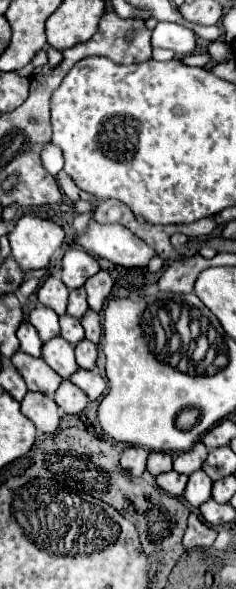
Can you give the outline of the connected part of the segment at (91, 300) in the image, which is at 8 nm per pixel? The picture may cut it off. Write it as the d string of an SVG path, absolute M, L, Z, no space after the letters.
M98 271L94 277L90 277L86 281L86 291L88 291L88 305L94 311L100 311L104 305L104 299L110 295L112 291L112 277L108 271Z

